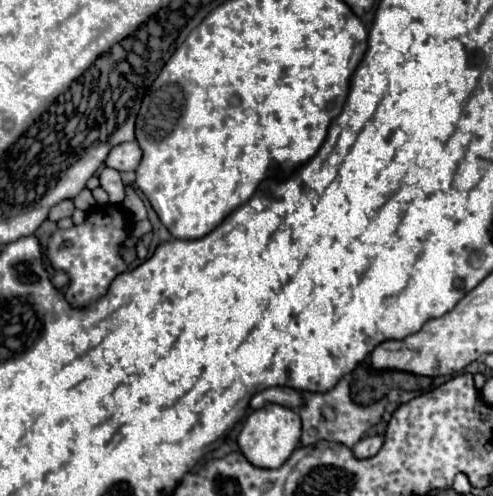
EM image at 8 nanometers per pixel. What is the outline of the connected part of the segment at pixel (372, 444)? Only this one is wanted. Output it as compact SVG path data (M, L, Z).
M367 436L363 440L359 440L351 452L355 458L371 458L373 454L379 452L379 448L383 446L383 436Z

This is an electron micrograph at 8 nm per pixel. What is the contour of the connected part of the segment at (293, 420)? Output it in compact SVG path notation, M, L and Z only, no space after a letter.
M265 404L263 408L253 410L249 414L237 438L237 444L251 464L259 468L279 468L299 446L299 438L301 438L301 418L297 410L285 408L281 404Z

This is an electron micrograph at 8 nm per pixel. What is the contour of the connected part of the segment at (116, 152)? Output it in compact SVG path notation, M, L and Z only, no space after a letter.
M125 142L125 144L117 144L109 152L105 164L109 168L125 172L125 170L135 170L137 164L139 164L139 160L141 160L141 148L139 148L139 144L137 142Z

